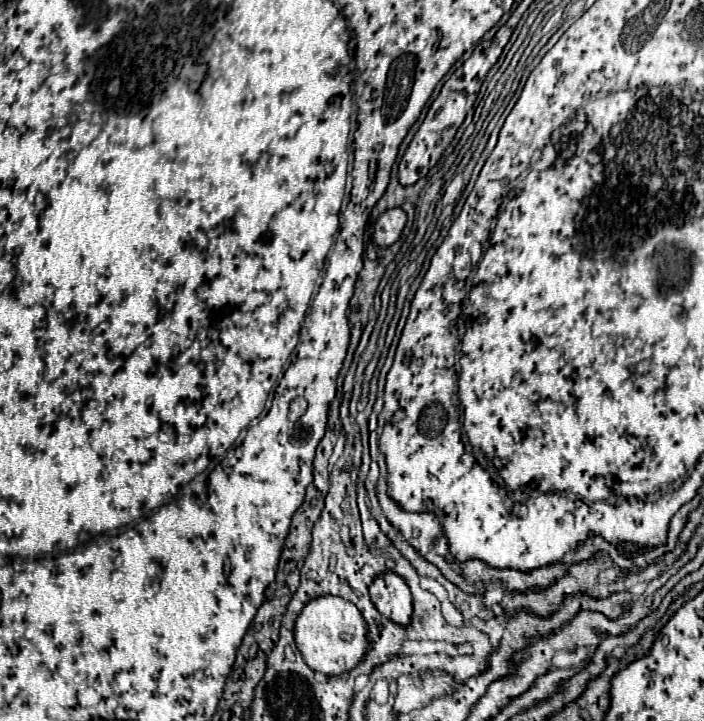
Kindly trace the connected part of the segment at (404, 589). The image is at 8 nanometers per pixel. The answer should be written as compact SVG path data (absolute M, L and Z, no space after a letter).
M386 570L370 584L370 598L380 614L392 622L408 624L412 614L412 596L404 578Z

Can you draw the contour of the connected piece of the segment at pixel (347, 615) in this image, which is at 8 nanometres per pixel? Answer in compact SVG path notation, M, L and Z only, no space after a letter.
M332 594L318 596L304 604L302 612L296 616L296 622L294 622L294 640L306 664L312 670L322 672L326 676L346 674L362 660L368 648L366 624L362 614L352 602Z

